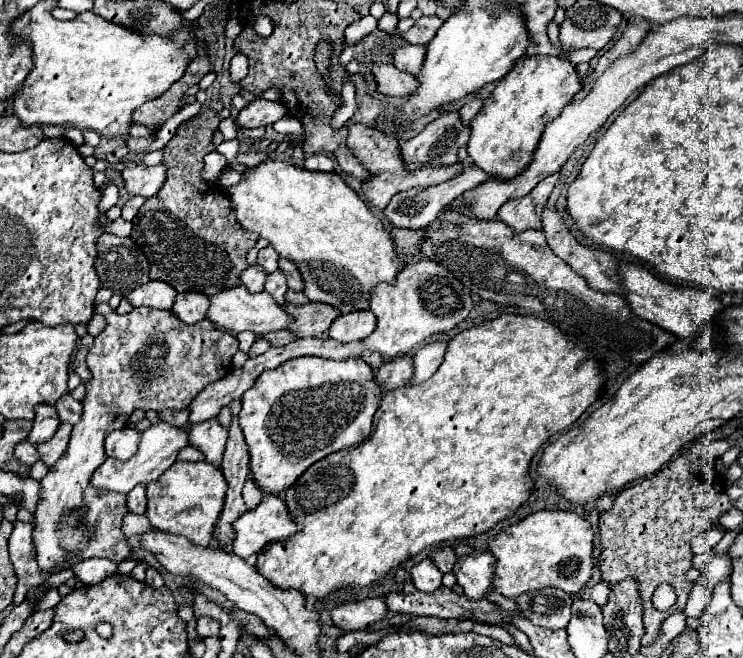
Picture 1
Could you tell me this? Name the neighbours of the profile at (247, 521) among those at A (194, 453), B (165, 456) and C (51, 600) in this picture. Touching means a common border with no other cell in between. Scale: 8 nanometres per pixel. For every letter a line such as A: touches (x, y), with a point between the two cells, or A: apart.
A: apart
B: apart
C: apart

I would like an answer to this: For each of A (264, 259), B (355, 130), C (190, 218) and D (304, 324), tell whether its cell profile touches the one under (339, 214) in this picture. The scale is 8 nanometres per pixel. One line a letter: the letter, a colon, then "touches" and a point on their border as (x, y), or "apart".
A: touches (275, 250)
B: touches (365, 201)
C: touches (235, 217)
D: touches (327, 304)

